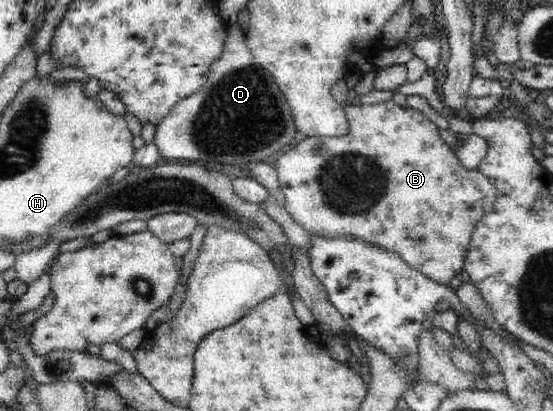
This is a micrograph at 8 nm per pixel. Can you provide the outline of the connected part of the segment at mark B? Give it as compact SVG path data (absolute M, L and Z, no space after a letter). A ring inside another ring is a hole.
M351 100L345 107L343 114L349 123L347 134L334 138L307 137L302 142L297 143L294 148L278 157L274 167L279 176L281 190L283 190L285 196L286 210L292 219L308 232L325 237L357 236L363 238L365 242L377 244L399 254L403 261L407 262L407 265L419 270L419 273L423 273L428 279L439 284L448 285L456 273L463 271L464 255L471 241L471 234L475 229L475 224L493 209L494 203L497 201L498 191L495 184L478 169L475 171L463 169L458 164L455 152L450 150L449 145L445 144L439 137L440 129L438 128L440 126L435 127L427 118L423 118L417 110L413 110L411 107L408 110L403 110L398 105L395 105L393 100L370 106L361 105L355 100Z

